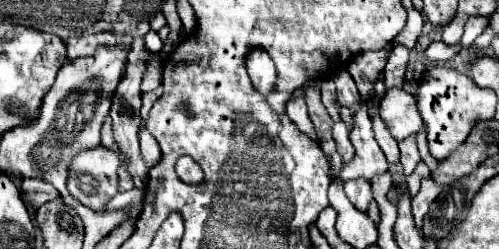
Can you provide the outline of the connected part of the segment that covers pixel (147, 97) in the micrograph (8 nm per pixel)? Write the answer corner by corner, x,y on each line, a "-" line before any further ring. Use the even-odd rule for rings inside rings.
155,88
153,91
145,92
142,94
140,116
143,120
147,120
151,109
151,104
153,104
153,102
155,102
159,96
161,96
161,94
157,94
157,88

